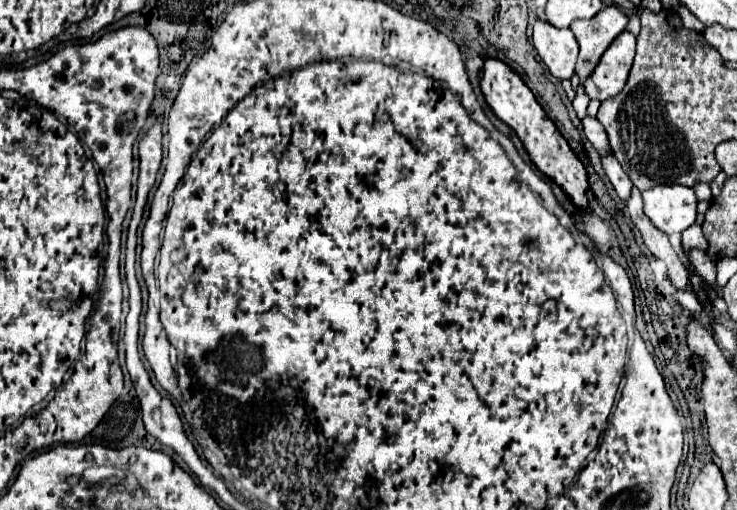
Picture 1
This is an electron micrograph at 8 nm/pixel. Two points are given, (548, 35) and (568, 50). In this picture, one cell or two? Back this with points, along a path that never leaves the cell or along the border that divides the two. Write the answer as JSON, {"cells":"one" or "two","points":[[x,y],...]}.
{"cells":"one","points":[[560,42]]}

